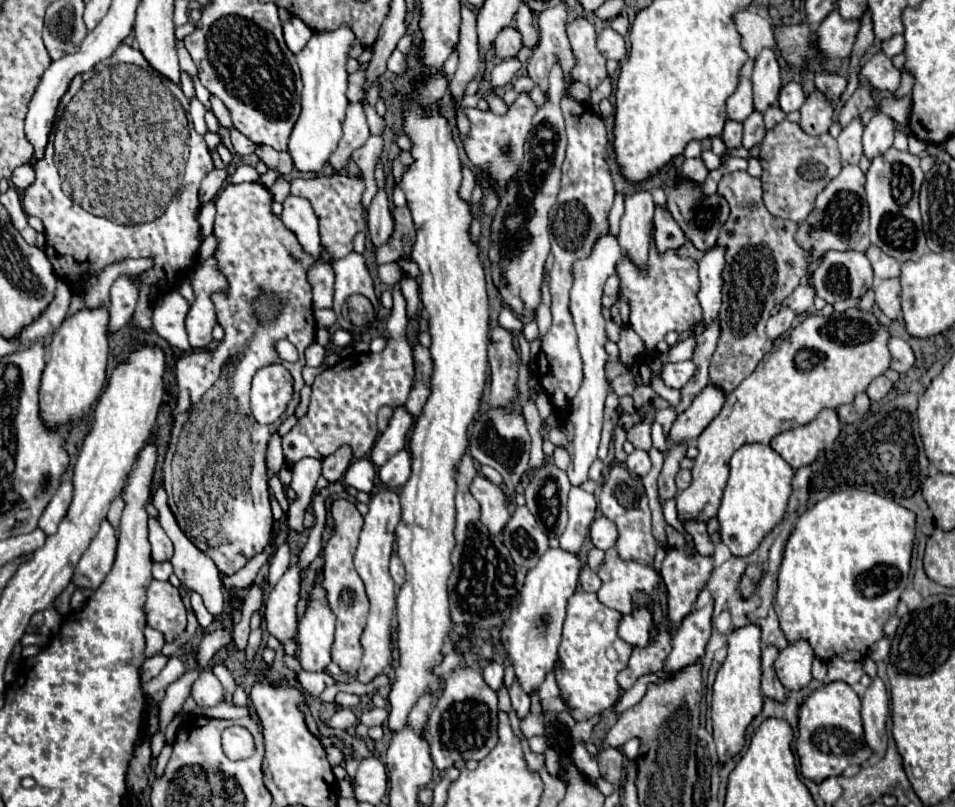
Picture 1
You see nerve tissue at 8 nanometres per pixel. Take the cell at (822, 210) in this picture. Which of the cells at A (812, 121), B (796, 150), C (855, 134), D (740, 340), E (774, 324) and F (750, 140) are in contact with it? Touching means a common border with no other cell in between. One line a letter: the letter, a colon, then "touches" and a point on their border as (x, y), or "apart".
A: apart
B: touches (820, 192)
C: touches (851, 164)
D: touches (800, 245)
E: apart
F: apart

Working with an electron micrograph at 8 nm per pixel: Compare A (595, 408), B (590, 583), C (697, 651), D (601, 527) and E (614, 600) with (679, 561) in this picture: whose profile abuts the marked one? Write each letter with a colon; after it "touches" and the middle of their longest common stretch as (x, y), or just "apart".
A: apart
B: apart
C: touches (682, 620)
D: apart
E: touches (665, 602)

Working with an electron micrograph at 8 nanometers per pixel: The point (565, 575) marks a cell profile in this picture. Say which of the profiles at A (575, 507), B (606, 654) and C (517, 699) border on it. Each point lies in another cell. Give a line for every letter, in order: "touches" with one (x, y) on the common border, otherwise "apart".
A: touches (569, 551)
B: touches (563, 624)
C: touches (521, 688)

